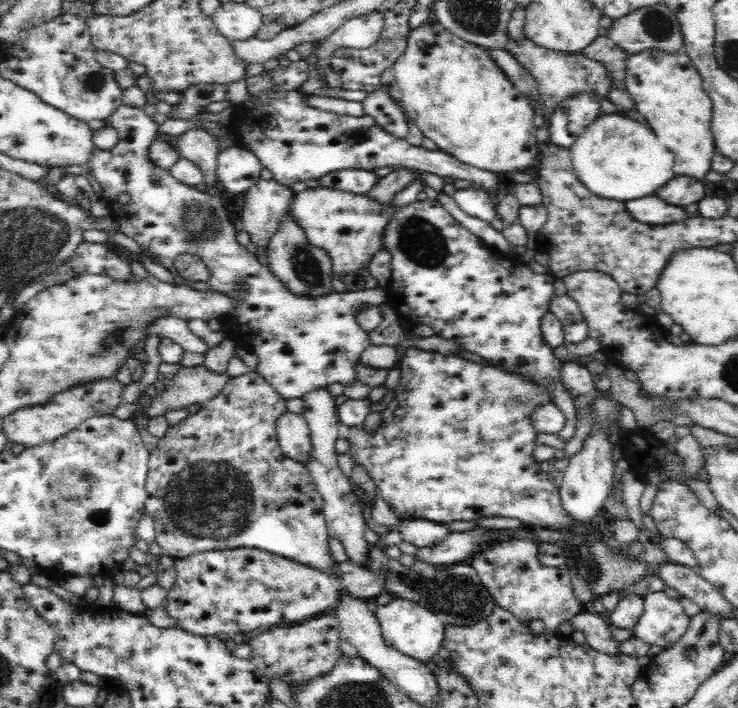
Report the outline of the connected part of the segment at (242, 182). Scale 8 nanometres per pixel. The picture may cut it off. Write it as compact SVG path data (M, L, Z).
M231 147L219 152L216 177L224 191L245 194L258 183L263 170L260 160L242 147Z

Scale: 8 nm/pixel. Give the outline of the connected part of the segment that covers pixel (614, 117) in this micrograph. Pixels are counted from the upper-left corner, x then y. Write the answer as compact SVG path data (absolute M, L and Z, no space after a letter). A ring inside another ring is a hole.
M604 114L569 149L573 170L592 194L610 200L636 200L654 194L674 176L674 154L658 142L654 132L624 114Z

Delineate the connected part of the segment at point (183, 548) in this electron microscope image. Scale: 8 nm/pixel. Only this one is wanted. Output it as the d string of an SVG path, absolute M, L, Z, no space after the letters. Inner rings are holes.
M249 371L242 376L230 378L224 388L212 400L204 403L205 407L194 416L188 416L178 424L169 426L166 434L158 439L157 448L149 456L148 476L145 484L147 492L145 512L150 514L154 521L155 542L161 550L163 558L170 557L172 560L188 558L192 553L202 551L217 551L220 549L233 548L257 548L261 551L270 552L273 555L306 564L314 569L331 573L331 570L338 563L332 559L329 553L327 524L323 515L323 498L316 490L314 479L310 477L308 469L297 460L288 458L280 448L276 438L276 420L287 411L286 399L280 396L272 388L265 378L262 378L256 371Z

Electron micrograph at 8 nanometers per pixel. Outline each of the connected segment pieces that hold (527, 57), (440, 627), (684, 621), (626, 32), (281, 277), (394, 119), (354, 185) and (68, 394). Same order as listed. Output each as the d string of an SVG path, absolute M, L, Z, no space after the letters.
M509 35L504 49L532 75L545 107L543 111L544 121L550 119L554 108L564 98L570 98L574 94L582 94L582 92L593 92L604 99L612 88L612 75L608 73L608 69L602 63L588 59L581 52L574 54L571 52L556 52L555 50L542 48L527 38L524 38L523 41L514 41Z
M394 597L389 604L378 605L375 618L378 620L385 644L410 658L419 660L420 663L432 660L444 642L446 625L436 617L436 614L400 597Z
M653 592L644 595L643 598L644 610L640 616L640 622L634 626L633 638L639 638L650 645L658 645L662 649L671 648L687 632L690 617L687 616L683 605L679 604L672 592Z
M666 3L650 4L638 10L632 10L630 14L622 18L613 19L613 23L608 28L607 35L622 48L628 56L642 51L664 51L666 53L678 53L682 48L681 24Z
M287 212L278 222L278 230L272 235L265 252L267 268L295 296L326 296L334 291L332 261L328 253L312 246L304 231L289 218Z
M379 85L378 90L368 93L362 101L364 114L372 117L376 125L381 126L389 134L404 140L409 132L407 120L388 92L388 88Z
M347 169L319 178L322 188L368 195L377 185L379 176L373 171Z
M100 378L94 382L86 382L80 386L72 386L56 396L44 405L31 405L3 418L3 433L7 440L14 444L22 444L25 448L38 446L38 444L52 442L59 436L68 434L83 420L92 416L112 416L114 410L122 404L122 390L124 385L115 378Z

